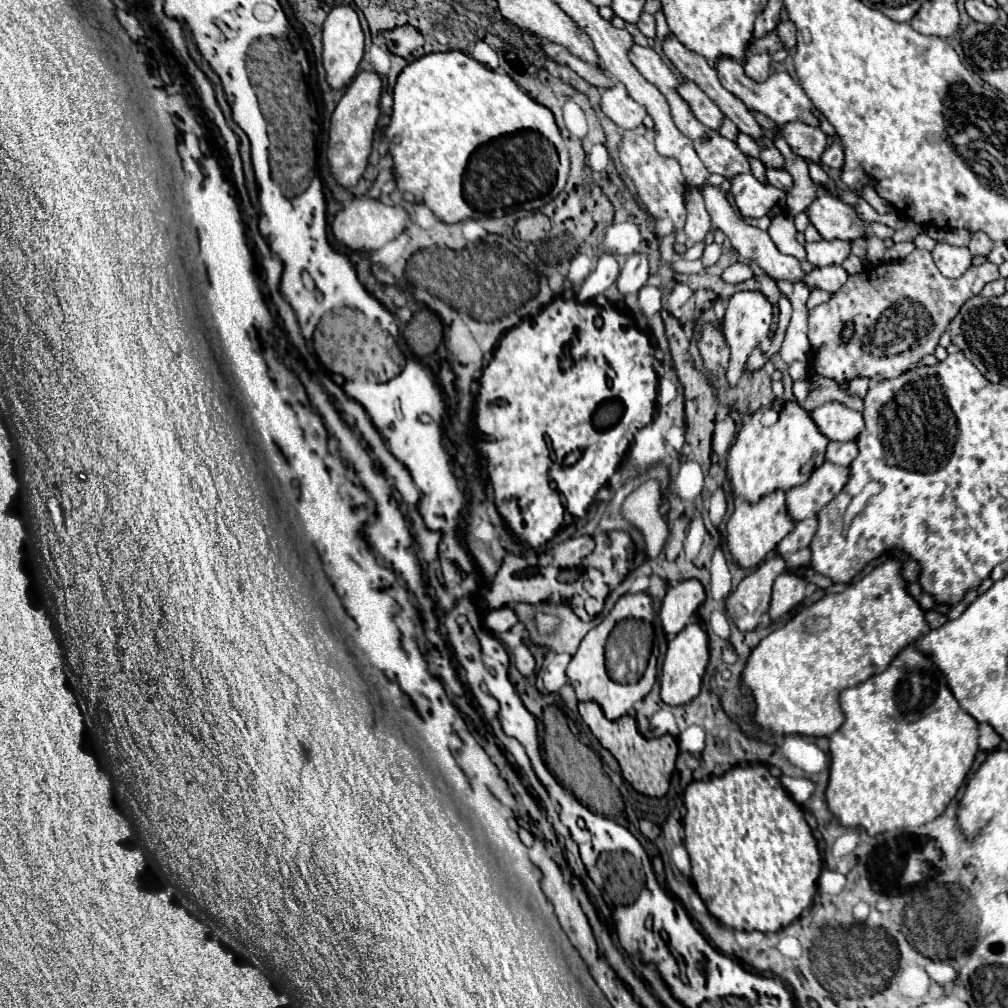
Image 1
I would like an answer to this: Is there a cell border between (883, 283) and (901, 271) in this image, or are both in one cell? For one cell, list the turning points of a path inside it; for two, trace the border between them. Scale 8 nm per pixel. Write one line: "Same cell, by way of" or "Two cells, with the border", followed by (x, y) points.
Same cell, by way of (891, 274)

